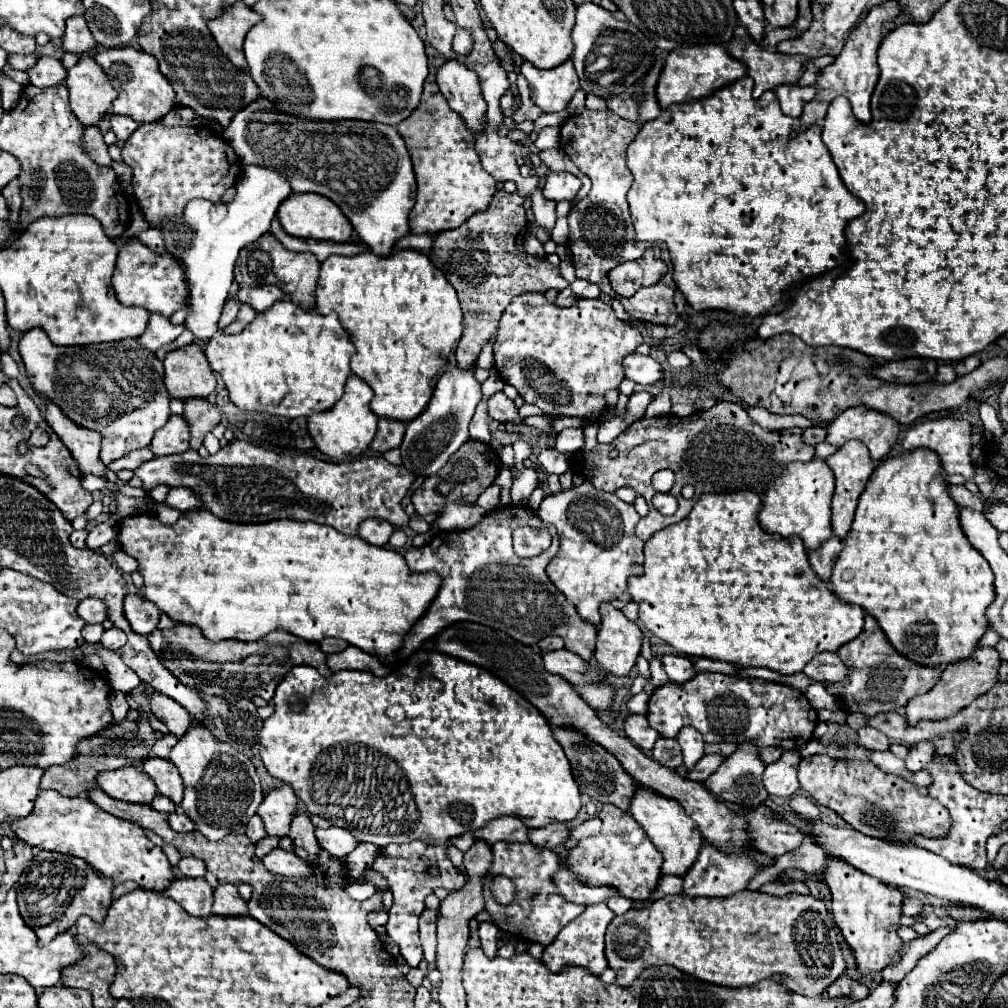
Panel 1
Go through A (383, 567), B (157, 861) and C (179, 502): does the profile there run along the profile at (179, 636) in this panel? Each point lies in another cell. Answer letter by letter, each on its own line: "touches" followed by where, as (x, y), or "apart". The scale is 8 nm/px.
A: touches (246, 641)
B: apart
C: apart

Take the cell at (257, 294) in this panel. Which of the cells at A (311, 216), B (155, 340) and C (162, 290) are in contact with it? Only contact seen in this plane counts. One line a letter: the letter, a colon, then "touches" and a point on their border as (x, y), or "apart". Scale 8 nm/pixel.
A: apart
B: apart
C: apart

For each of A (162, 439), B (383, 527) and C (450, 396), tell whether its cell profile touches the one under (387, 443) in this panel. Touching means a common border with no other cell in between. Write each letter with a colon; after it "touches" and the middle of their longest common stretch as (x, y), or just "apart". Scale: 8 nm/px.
A: apart
B: apart
C: touches (403, 435)

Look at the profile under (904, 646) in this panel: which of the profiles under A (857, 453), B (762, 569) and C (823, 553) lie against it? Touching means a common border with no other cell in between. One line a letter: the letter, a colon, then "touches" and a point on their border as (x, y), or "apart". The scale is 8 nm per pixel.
A: touches (858, 500)
B: touches (844, 602)
C: touches (835, 561)

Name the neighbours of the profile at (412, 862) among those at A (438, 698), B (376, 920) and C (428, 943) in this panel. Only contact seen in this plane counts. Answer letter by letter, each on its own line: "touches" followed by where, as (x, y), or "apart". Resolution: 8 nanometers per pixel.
A: touches (416, 840)
B: touches (386, 923)
C: touches (419, 938)

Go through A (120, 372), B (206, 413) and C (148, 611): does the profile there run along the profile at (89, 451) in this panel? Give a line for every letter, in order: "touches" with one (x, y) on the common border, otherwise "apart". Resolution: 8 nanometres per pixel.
A: touches (81, 428)
B: apart
C: apart

